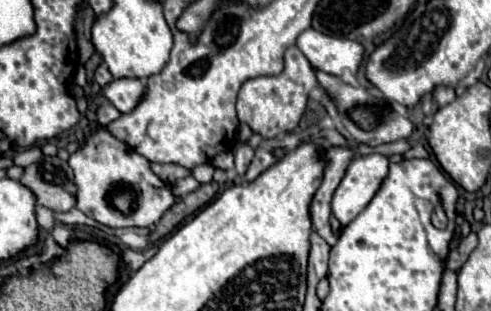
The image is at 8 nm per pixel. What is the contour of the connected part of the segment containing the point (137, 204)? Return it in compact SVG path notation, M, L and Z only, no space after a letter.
M99 130L95 136L83 140L83 148L71 154L69 166L75 172L75 184L79 188L77 208L109 228L153 228L175 204L171 186L151 172L149 162L105 130Z

